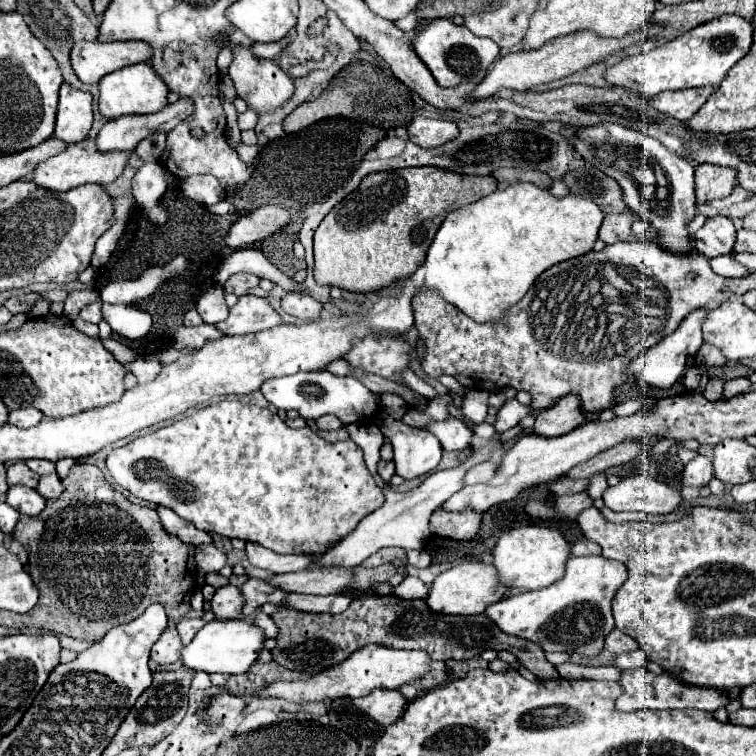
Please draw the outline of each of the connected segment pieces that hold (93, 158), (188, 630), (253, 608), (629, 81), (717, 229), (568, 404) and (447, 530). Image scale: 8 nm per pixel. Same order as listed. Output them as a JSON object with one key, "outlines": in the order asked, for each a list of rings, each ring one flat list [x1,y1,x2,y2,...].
{"outlines":[[[87,138,87,140,81,140,81,142,75,142,75,144,69,144,65,152,57,154,57,156,51,156,49,160,41,162,41,166,35,168,35,174,33,174,33,182,41,188,49,188,49,190,57,190,57,192,67,192,71,188,77,188,81,184,109,184,113,180,117,180,125,166,127,166,127,160,129,160,131,152,101,152,97,150,97,144,93,138]],[[211,611,205,612,205,618,183,618,179,624,177,624,177,632,183,640,183,644,189,644,191,638,209,622,209,620,215,619]],[[249,578,241,586,241,594,245,598,245,606,243,606,243,612,241,612,243,618,253,616,265,602,281,604,285,600,285,596,287,596,287,592,267,584,265,580,257,580,257,578]],[[727,14,709,20,705,24,699,24,693,30,685,32,683,36,677,36,675,40,663,46,617,60,613,66,607,66,605,80,613,86,637,90,647,98,653,98,665,90,719,84,731,70,731,66,735,66,749,52,751,42,753,42,753,24,741,16]],[[725,216,707,218,707,222,695,232,695,250,707,258,729,254,735,244,735,226]],[[567,394,555,406,543,410,533,426,533,432,545,438,553,438,559,434,567,434,585,422,585,412,581,410,581,402]],[[467,508,463,512,447,512,447,510,435,510,429,522,431,534,453,538,453,540,471,540,475,538,477,530,481,526,481,514]]]}

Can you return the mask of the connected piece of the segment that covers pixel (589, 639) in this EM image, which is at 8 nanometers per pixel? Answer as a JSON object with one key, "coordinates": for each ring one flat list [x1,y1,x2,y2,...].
{"coordinates":[[571,556,565,576,541,590,523,592,491,604,485,614,505,634,539,644,545,652,571,652,581,658,597,658,603,650,607,634,615,628,611,616,611,600,627,578,621,562,603,556]]}

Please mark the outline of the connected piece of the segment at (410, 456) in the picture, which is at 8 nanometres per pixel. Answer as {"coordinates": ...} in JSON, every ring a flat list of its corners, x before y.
{"coordinates":[[385,410,377,412,375,424,395,446,395,466,403,480,419,478,437,468,441,460,439,440,423,428,411,428,401,420,391,418]]}

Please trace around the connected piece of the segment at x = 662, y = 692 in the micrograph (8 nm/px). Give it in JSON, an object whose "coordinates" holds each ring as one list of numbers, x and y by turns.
{"coordinates":[[635,668,635,670,625,670,619,684,623,686,623,694,617,700,617,710,623,712,633,712,633,710,643,710,643,708,651,708,651,710,663,710,663,708,697,708,697,710,705,710,705,712,713,712,717,708,727,706,729,698,719,692,719,690,709,690,709,688,697,688,697,686,689,686,677,678,671,678,669,674,653,674,649,672,649,668]]}

